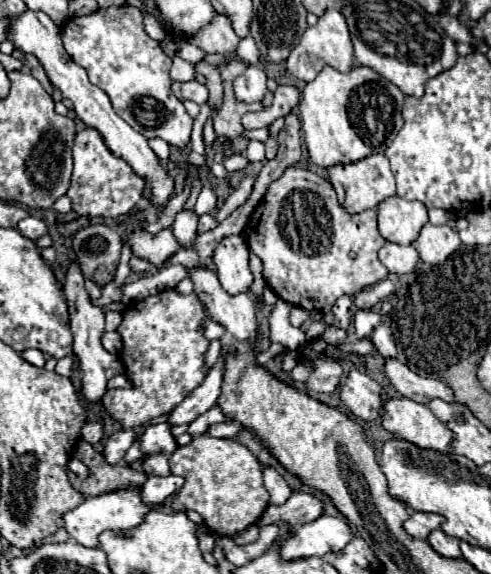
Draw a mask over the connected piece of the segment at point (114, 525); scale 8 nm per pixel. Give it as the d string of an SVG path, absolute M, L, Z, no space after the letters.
M119 487L117 491L109 491L103 495L95 497L85 497L81 505L71 509L69 513L63 515L65 529L67 533L81 545L85 547L99 547L99 535L103 531L129 531L143 523L145 515L153 509L155 505L145 505L141 501L141 489L139 487Z

